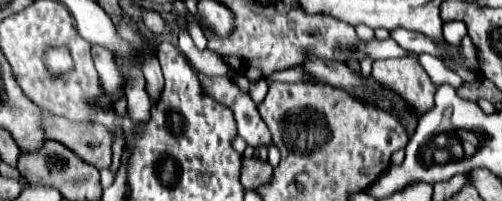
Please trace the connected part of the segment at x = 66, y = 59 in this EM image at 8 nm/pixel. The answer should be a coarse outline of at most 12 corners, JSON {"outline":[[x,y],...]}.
{"outline":[[51,48],[45,64],[53,74],[73,68],[67,48]]}

